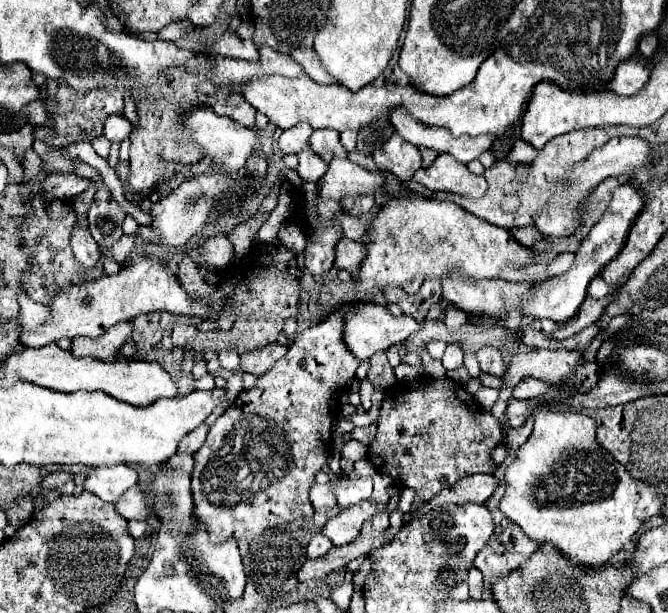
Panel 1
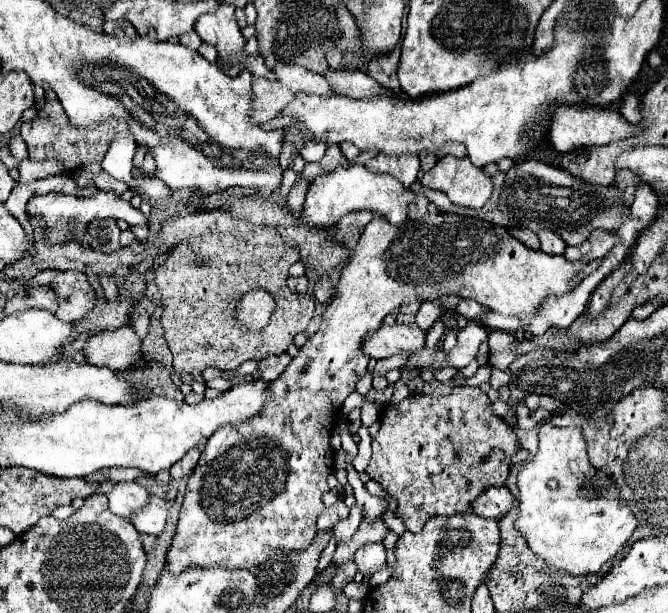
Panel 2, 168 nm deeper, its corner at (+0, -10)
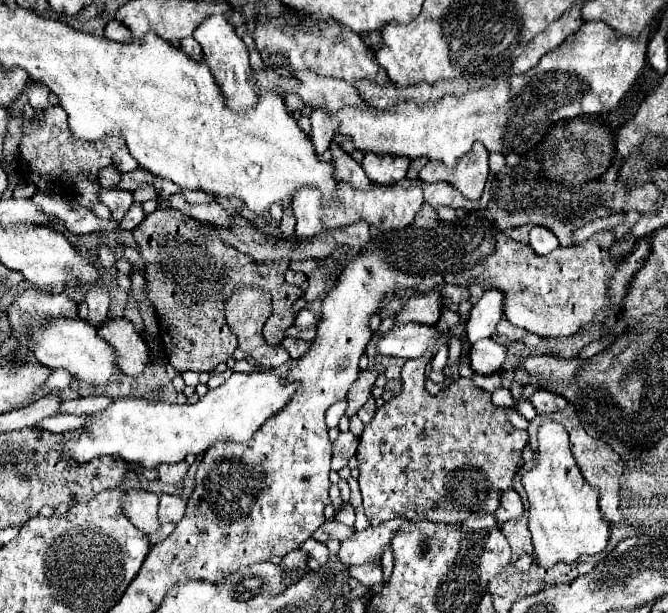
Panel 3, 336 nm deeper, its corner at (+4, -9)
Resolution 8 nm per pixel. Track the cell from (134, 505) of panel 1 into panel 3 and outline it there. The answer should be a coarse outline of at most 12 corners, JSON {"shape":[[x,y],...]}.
{"shape":[[176,495],[160,497],[160,523],[182,519],[186,501]]}

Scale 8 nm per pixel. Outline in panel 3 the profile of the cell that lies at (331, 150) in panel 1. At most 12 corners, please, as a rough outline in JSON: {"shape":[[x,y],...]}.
{"shape":[[336,143],[332,165],[336,181],[366,189],[372,181]]}

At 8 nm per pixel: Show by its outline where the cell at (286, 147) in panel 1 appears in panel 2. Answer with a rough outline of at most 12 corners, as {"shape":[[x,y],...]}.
{"shape":[[311,140],[300,148],[306,162],[318,162],[326,151],[326,142]]}

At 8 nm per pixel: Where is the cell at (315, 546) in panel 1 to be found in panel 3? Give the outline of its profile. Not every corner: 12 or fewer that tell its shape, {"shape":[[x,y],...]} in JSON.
{"shape":[[304,541],[300,549],[310,555],[308,567],[318,571],[330,555],[324,543]]}

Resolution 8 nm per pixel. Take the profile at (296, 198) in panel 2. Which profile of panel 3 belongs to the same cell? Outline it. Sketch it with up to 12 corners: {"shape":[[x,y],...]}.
{"shape":[[284,207],[280,229],[286,237],[294,235],[294,213],[292,207]]}

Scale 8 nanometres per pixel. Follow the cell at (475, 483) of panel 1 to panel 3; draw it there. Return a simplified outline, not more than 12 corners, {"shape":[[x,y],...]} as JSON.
{"shape":[[514,489],[502,493],[494,517],[502,525],[524,511]]}

